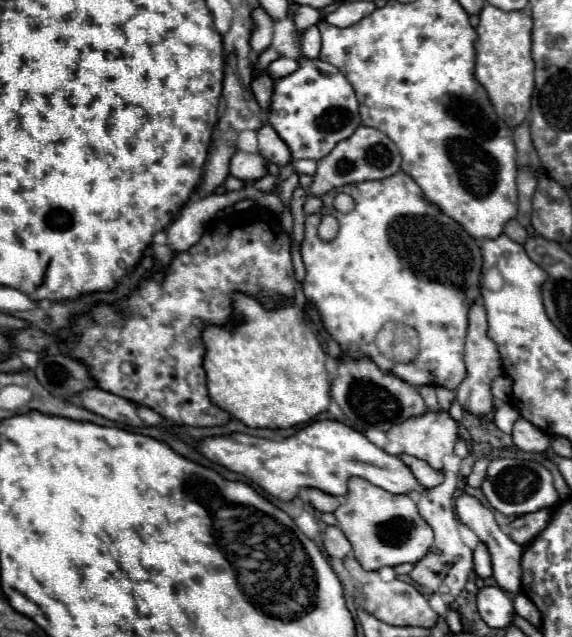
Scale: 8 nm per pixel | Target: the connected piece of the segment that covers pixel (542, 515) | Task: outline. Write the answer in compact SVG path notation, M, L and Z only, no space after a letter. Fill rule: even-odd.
M538 510L538 512L516 518L510 524L510 538L516 540L516 544L526 546L540 530L546 528L548 518L550 518L550 510Z

